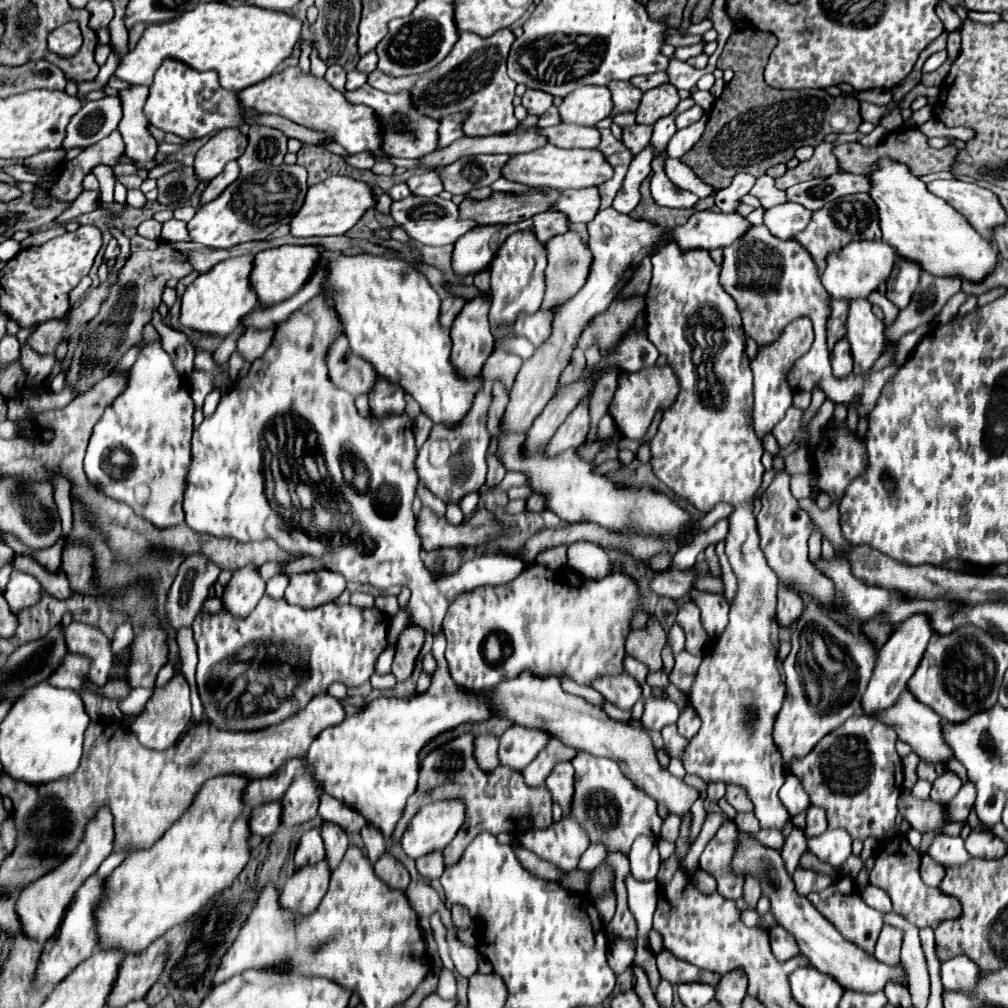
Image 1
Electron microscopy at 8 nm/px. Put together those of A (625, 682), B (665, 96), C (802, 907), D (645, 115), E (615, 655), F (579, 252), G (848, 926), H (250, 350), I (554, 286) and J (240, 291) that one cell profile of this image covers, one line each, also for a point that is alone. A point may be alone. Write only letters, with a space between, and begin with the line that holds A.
A
B D
C
E
F I
G
H
J

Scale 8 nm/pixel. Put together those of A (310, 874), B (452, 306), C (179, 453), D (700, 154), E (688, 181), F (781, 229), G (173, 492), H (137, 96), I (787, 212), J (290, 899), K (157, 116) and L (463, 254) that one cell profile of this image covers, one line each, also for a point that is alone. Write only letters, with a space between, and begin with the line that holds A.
A J
B
C G
D
E
F I
H
K
L

